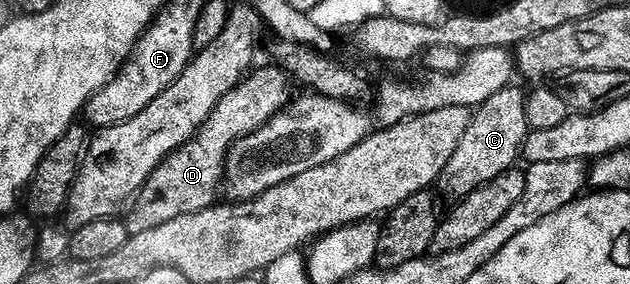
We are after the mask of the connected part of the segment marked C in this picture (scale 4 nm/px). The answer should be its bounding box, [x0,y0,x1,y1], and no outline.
[436,85,531,201]

